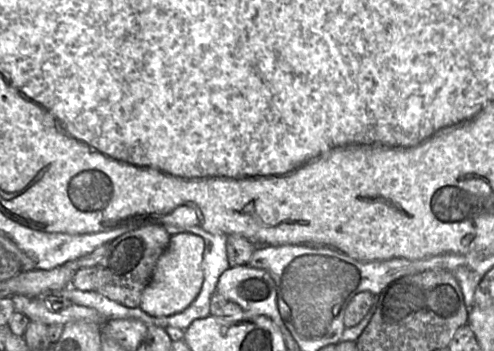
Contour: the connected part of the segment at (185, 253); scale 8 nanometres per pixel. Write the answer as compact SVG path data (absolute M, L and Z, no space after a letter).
M191 233L170 238L169 245L158 259L150 282L143 290L139 307L150 316L164 317L182 312L198 296L203 283L202 260L204 240Z

